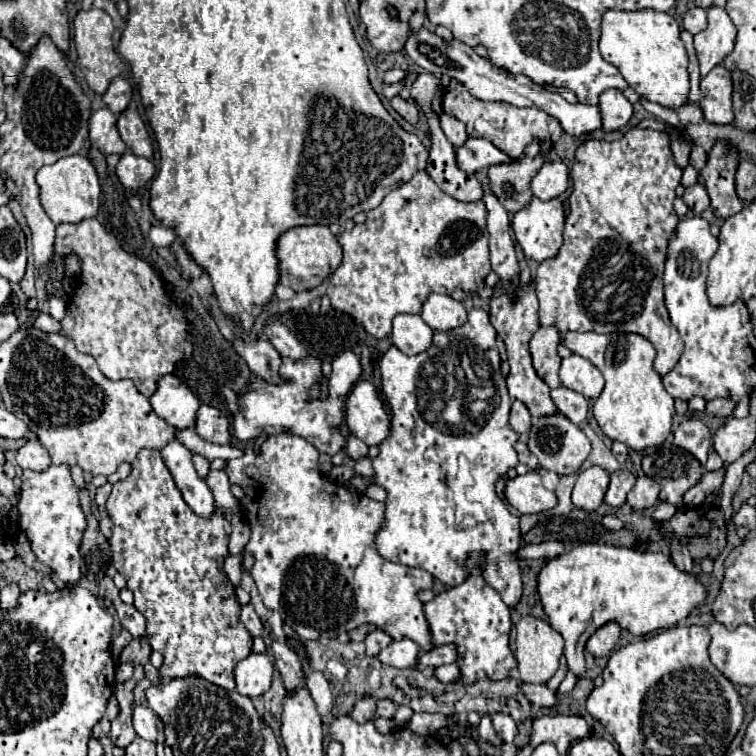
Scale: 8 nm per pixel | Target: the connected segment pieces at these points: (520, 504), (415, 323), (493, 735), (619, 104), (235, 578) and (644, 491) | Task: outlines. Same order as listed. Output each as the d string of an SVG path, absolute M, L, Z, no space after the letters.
M535 471L507 479L505 497L519 513L541 513L557 505L555 493L543 487L541 475Z
M397 315L393 319L393 345L405 355L419 355L431 347L433 329L419 315Z
M483 715L481 716L480 723L478 725L478 734L480 739L489 745L492 745L494 747L501 744L501 740L498 738L497 733L495 732L492 721L489 715Z
M607 89L607 91L603 91L601 97L599 97L599 109L601 109L601 119L603 119L601 129L605 133L607 131L617 131L633 115L631 103L623 97L623 93L619 89Z
M245 553L229 555L229 557L225 559L225 563L223 563L223 569L225 569L225 573L229 575L229 579L231 579L231 583L233 583L235 587L241 585L241 577L243 577L243 555L245 555Z
M641 475L641 477L637 477L635 487L629 491L627 503L633 509L647 509L647 507L653 507L657 503L657 497L659 497L657 481L647 477L647 475Z

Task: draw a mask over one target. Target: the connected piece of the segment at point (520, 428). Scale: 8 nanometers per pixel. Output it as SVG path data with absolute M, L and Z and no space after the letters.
M513 401L509 423L519 435L525 435L529 431L529 427L531 427L531 413L521 401Z

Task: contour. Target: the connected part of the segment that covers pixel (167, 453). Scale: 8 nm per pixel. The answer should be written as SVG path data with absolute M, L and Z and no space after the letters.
M171 441L161 449L161 457L169 467L179 491L183 493L185 503L201 517L213 513L213 495L205 479L197 475L193 465L193 453L179 441Z

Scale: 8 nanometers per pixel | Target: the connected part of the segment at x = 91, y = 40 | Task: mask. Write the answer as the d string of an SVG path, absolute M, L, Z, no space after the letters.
M89 9L89 11L79 11L75 21L73 21L73 41L75 41L75 49L79 55L79 67L81 73L87 81L87 85L95 91L95 93L105 93L107 85L111 83L113 77L121 75L125 71L125 61L115 53L113 47L113 23L111 17L103 11L103 9Z

